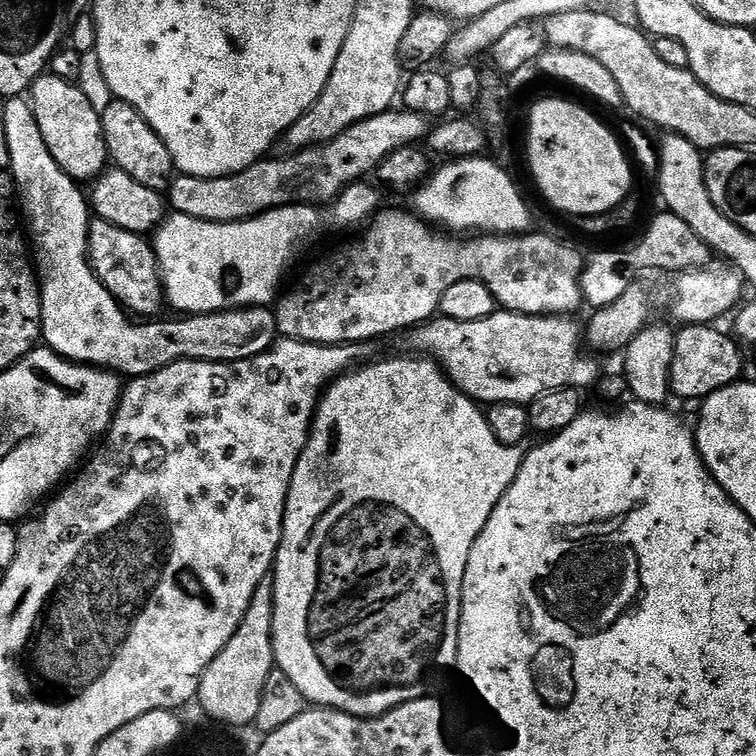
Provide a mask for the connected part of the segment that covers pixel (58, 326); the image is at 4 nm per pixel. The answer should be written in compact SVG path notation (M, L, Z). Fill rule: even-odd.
M10 96L3 101L2 106L6 110L6 146L10 150L10 166L12 167L12 180L16 183L18 208L22 213L22 220L26 225L27 235L30 237L30 248L34 253L34 268L38 273L40 305L42 306L40 326L42 329L42 340L47 347L51 348L53 352L57 352L59 356L64 357L66 360L71 360L78 364L90 364L93 368L107 368L109 372L115 372L124 378L135 378L162 370L166 366L170 366L179 360L205 360L206 362L218 362L219 364L238 362L251 356L257 356L257 354L265 352L276 343L278 339L276 318L273 309L268 306L258 308L231 308L230 310L222 310L221 312L188 314L183 318L176 318L180 320L164 320L165 318L160 318L155 322L136 322L140 324L131 324L128 321L130 319L129 313L122 307L121 301L115 300L110 294L110 290L106 290L106 286L102 286L102 282L96 277L91 264L88 263L90 204L86 199L85 193L84 196L80 193L81 185L77 181L70 179L62 170L62 166L58 166L58 162L54 162L54 157L50 154L50 150L46 150L46 142L42 138L42 130L38 130L38 118L34 118L34 110L32 109L31 103L24 96Z

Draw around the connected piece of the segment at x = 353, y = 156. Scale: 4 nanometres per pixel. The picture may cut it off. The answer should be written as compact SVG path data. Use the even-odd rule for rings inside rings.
M389 110L382 114L374 114L374 118L366 118L338 134L325 144L316 144L312 148L302 150L293 156L277 156L262 158L256 164L251 164L246 170L242 170L233 176L211 176L210 178L198 178L197 176L177 175L166 189L166 200L173 213L190 218L198 218L206 222L218 222L229 224L235 220L253 220L255 216L261 216L282 206L291 204L310 204L313 206L328 206L341 196L352 184L359 184L365 178L371 177L376 167L394 152L402 148L410 148L427 141L430 131L429 117L407 110Z

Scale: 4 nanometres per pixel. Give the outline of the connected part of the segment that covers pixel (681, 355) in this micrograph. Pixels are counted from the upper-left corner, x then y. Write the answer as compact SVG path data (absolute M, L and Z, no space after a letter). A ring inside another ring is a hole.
M690 324L676 332L672 363L672 396L702 402L710 394L737 383L744 372L741 345L731 335L719 332L712 324Z

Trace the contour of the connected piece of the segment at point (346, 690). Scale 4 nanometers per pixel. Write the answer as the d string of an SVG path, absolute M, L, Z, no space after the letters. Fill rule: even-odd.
M407 354L408 356L388 356L385 360L373 359L355 370L349 370L342 376L336 377L320 397L320 405L316 408L316 416L312 419L312 430L308 434L308 441L298 458L298 466L294 470L294 478L290 482L288 501L286 502L286 514L284 515L284 533L280 539L280 548L276 551L276 562L272 585L274 586L274 630L272 631L272 645L276 655L275 667L280 668L302 690L305 701L309 705L322 708L337 708L343 712L349 712L351 716L381 716L383 712L394 710L399 704L405 704L411 700L423 700L425 696L435 693L436 687L444 680L444 675L450 673L456 667L456 655L458 654L458 626L460 625L460 603L462 602L462 586L466 574L466 562L470 562L470 550L482 534L494 506L506 494L506 490L514 482L518 470L522 466L526 455L523 447L515 444L503 444L494 438L494 430L490 430L490 422L485 409L475 400L471 400L460 388L455 388L451 380L444 374L443 368L435 360L423 354Z

